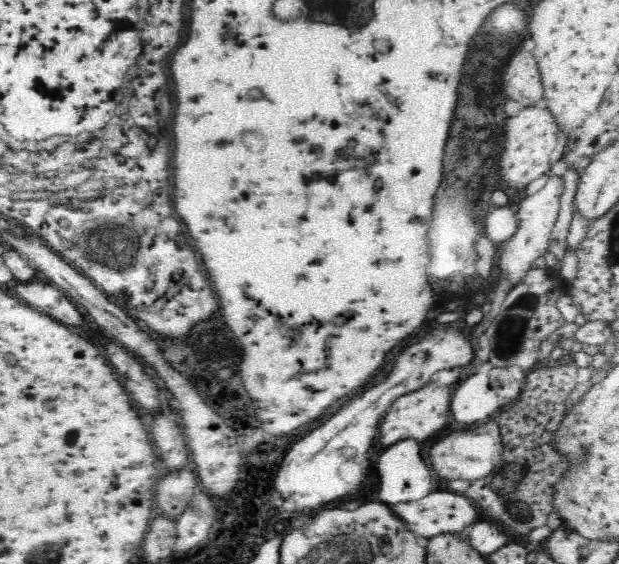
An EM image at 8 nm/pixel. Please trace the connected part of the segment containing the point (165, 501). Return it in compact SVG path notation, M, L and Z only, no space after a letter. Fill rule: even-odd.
M190 468L161 474L155 490L155 502L158 502L162 514L177 518L196 494L196 486L196 474Z

